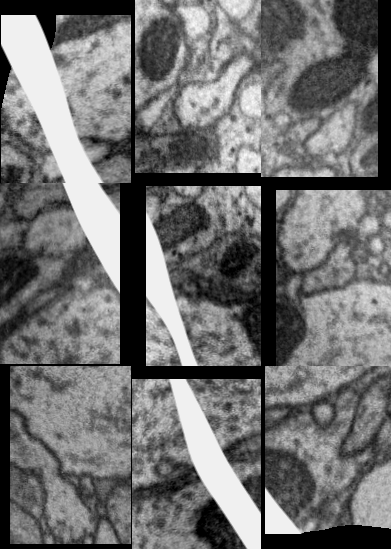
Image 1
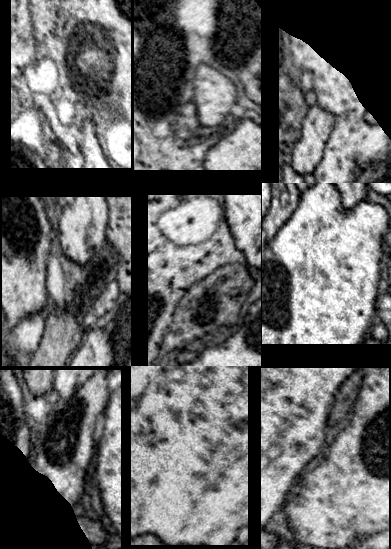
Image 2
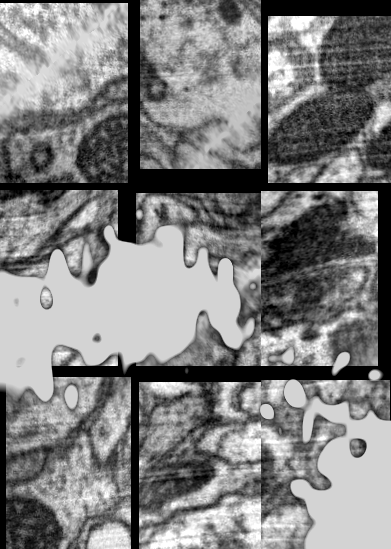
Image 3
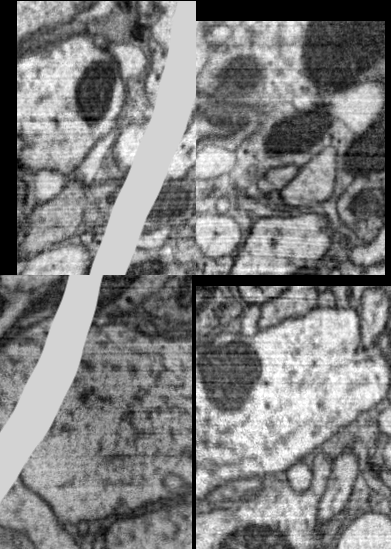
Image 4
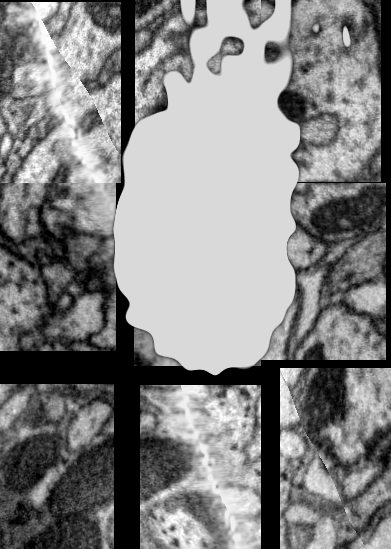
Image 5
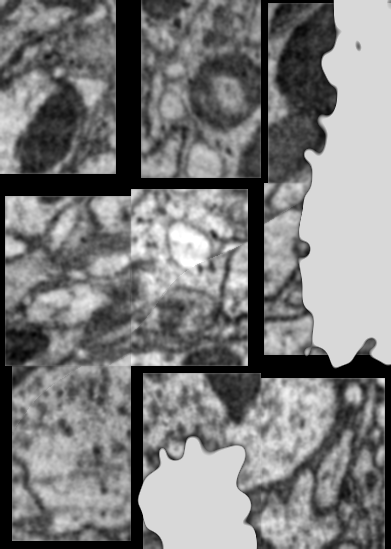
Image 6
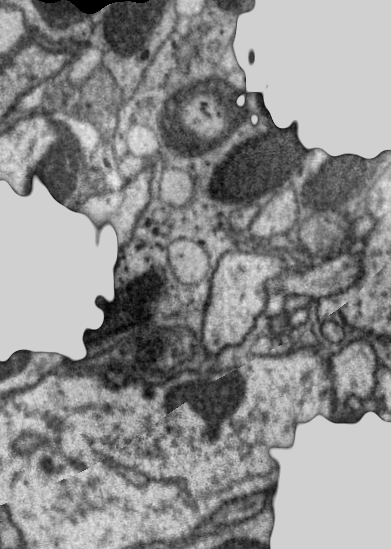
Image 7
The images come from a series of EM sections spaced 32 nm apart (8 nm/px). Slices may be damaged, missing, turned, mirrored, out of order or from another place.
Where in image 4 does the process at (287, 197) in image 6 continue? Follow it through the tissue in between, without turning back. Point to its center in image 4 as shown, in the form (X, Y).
(315, 185)

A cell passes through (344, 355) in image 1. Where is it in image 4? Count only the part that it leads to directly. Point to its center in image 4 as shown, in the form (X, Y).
(99, 423)

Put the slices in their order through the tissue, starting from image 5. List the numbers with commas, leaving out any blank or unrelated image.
5, 3, 7, 6, 2, 1, 4

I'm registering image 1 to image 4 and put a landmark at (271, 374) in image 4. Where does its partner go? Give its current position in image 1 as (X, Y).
(314, 335)

